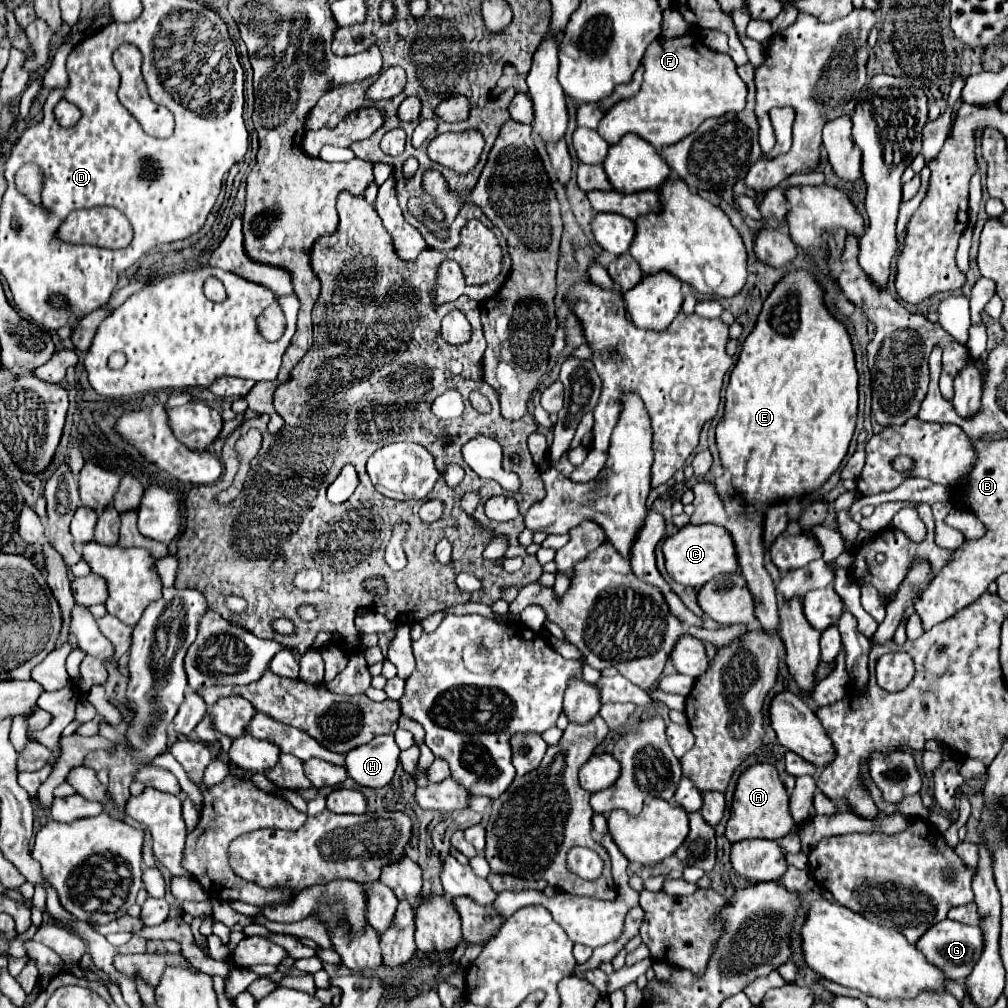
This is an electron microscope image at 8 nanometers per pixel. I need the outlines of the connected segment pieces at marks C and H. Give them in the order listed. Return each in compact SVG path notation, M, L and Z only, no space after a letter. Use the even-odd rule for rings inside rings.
M685 525L675 535L667 537L663 543L663 555L665 555L665 567L667 573L681 585L687 587L701 587L707 581L711 581L715 575L727 575L739 569L737 563L737 551L733 545L733 537L727 529L719 525Z
M377 735L369 743L351 749L345 755L345 769L349 777L361 787L385 787L397 769L399 747L393 735Z

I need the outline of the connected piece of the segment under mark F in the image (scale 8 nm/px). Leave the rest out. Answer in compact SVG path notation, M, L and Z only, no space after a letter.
M677 37L677 39L655 39L643 59L645 65L645 75L643 75L643 85L641 91L631 97L619 101L607 115L605 121L601 121L597 133L609 143L615 145L623 135L635 133L641 139L649 141L655 149L669 147L689 133L693 133L705 119L709 117L723 117L725 113L737 113L745 107L745 97L747 97L747 87L743 79L735 71L735 63L729 55L721 55L711 51L699 37Z

